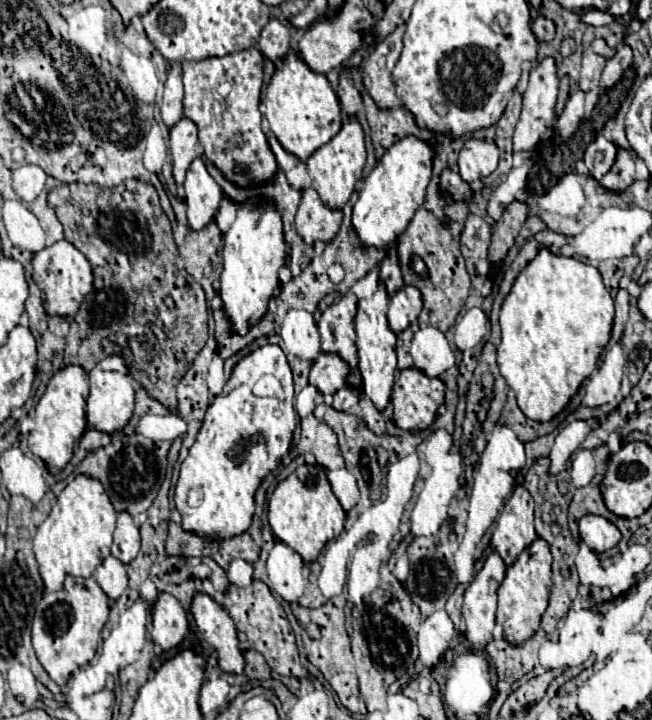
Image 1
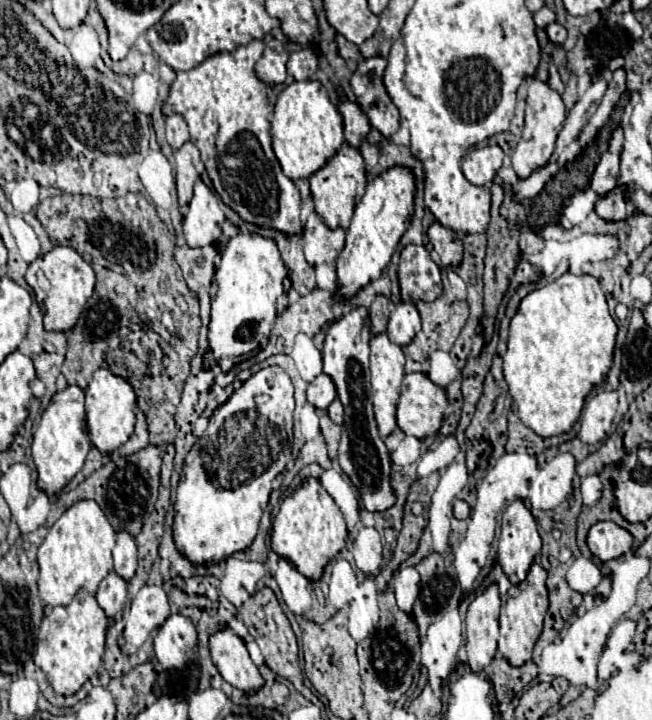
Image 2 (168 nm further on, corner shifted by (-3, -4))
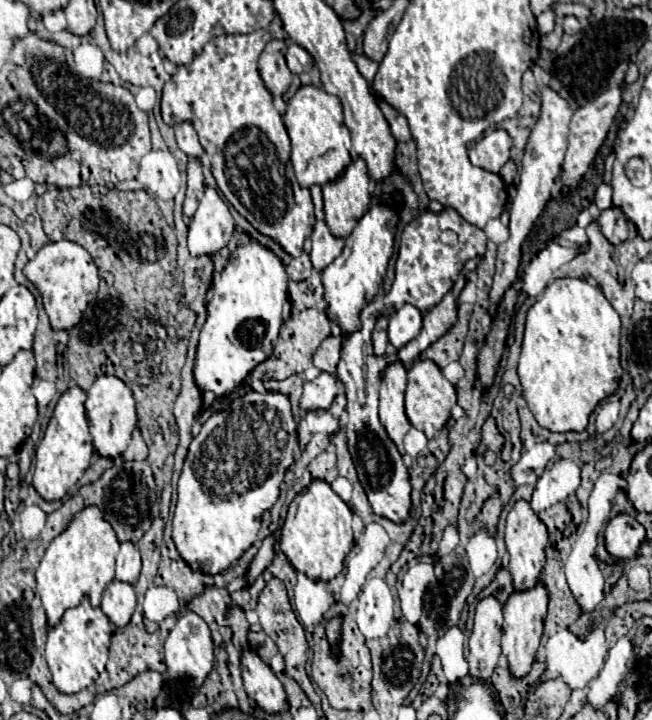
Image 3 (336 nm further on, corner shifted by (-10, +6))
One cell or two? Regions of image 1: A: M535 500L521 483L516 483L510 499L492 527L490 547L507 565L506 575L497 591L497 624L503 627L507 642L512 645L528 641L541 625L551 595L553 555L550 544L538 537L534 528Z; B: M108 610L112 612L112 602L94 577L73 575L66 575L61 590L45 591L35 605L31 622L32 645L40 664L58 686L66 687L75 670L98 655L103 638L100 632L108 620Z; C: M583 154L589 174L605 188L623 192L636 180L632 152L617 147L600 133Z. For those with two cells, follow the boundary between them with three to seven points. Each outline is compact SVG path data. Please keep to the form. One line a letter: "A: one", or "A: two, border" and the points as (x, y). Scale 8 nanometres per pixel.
A: two, border (537, 537), (521, 552), (508, 567)
B: one
C: two, border (617, 147), (615, 158), (599, 181)

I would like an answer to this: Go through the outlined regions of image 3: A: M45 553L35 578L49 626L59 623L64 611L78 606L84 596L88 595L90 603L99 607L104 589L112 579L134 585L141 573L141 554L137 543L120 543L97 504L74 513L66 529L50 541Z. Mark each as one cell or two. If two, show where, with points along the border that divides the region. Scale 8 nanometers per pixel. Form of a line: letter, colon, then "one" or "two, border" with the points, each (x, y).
A: two, border (120, 543), (115, 554), (115, 578)

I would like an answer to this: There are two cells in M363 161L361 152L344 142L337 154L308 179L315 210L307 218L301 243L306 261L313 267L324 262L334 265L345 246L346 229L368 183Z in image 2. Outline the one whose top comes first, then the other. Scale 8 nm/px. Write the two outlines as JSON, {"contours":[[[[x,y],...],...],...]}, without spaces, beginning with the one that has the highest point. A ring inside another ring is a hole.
{"contours":[[[[344,142],[337,154],[308,179],[312,200],[315,204],[314,211],[317,212],[324,224],[332,230],[349,227],[354,210],[363,198],[364,192],[366,192],[368,181],[363,161],[361,152]]],[[[317,212],[308,216],[301,235],[306,261],[313,267],[318,264],[335,264],[345,246],[346,229],[332,230],[324,224]]]]}

